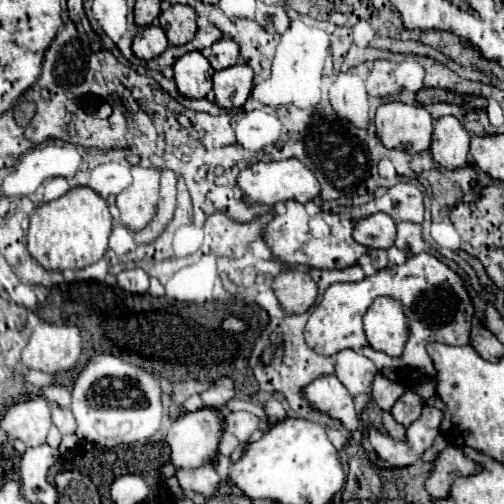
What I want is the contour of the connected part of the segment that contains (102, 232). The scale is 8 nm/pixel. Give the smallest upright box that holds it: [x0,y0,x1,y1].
[28,186,112,270]

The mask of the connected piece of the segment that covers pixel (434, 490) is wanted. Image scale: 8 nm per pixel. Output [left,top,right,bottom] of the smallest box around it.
[426,446,480,498]

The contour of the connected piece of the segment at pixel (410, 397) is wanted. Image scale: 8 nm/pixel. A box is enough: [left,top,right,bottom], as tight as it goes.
[392,390,422,428]

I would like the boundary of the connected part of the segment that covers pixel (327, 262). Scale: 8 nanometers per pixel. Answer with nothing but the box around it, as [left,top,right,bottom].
[264,200,366,270]

